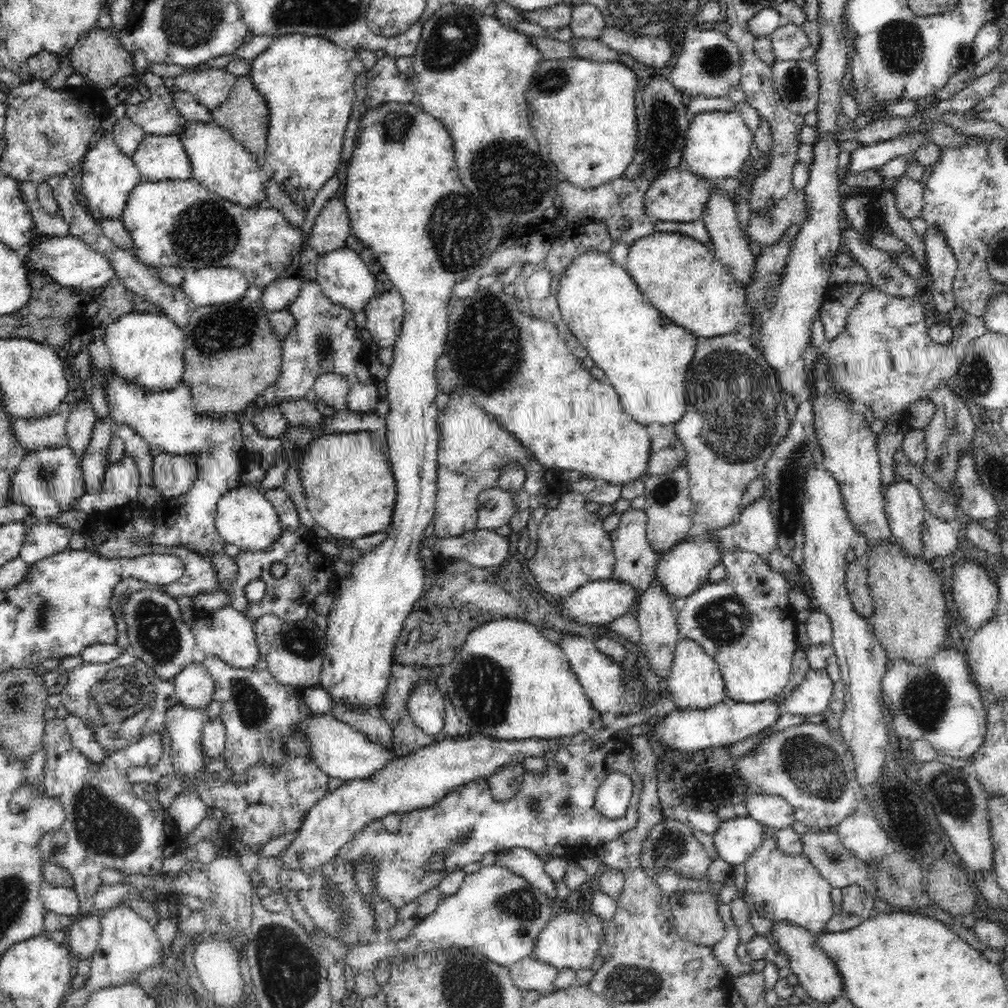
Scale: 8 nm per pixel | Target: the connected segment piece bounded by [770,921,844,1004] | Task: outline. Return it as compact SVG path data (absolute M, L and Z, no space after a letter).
M775 921L770 932L776 940L776 946L789 956L789 968L798 977L798 984L803 986L807 996L820 1004L831 1004L844 995L844 983L837 964L817 946L814 933L789 922Z

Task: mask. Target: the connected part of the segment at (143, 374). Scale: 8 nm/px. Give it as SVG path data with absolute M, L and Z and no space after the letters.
M130 312L107 326L103 338L112 359L113 371L124 381L152 393L174 389L183 381L185 334L162 314Z

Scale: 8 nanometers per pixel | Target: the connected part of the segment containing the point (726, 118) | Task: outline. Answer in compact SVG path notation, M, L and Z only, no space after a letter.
M708 111L697 114L691 119L685 132L681 160L690 166L692 173L706 179L734 177L740 174L745 160L749 157L750 146L755 141L752 133L739 112Z

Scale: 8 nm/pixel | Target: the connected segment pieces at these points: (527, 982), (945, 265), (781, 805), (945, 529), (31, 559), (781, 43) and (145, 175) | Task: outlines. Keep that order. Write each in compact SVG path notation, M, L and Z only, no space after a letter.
M530 955L509 967L510 978L516 988L523 992L538 990L542 994L556 990L554 980L558 971L552 965L544 964Z
M928 229L925 234L926 258L930 267L931 292L934 307L940 313L956 310L954 282L958 262L944 240L944 234L937 229Z
M764 793L755 794L744 802L744 806L750 818L772 830L782 830L796 822L794 807L781 797Z
M926 510L924 513L923 532L923 556L931 562L932 560L958 550L958 527L957 525L934 516Z
M30 521L19 550L20 560L32 566L52 554L68 549L72 532L72 529L62 528L56 523Z
M783 22L769 35L776 61L814 61L816 50L801 26Z
M145 134L138 150L132 154L141 180L148 182L188 180L192 178L190 157L177 134Z

